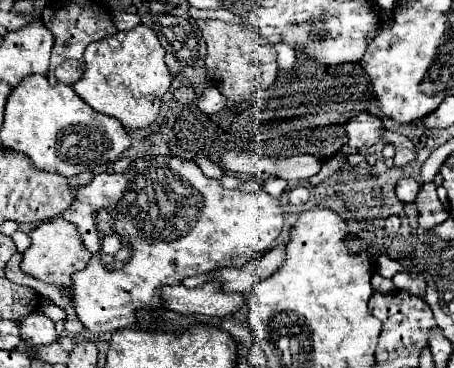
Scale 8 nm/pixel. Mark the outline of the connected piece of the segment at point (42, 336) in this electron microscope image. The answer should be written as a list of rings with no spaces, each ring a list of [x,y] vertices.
[[[35,310],[27,318],[19,322],[21,338],[33,346],[51,344],[57,340],[55,323],[44,315],[42,311]]]

